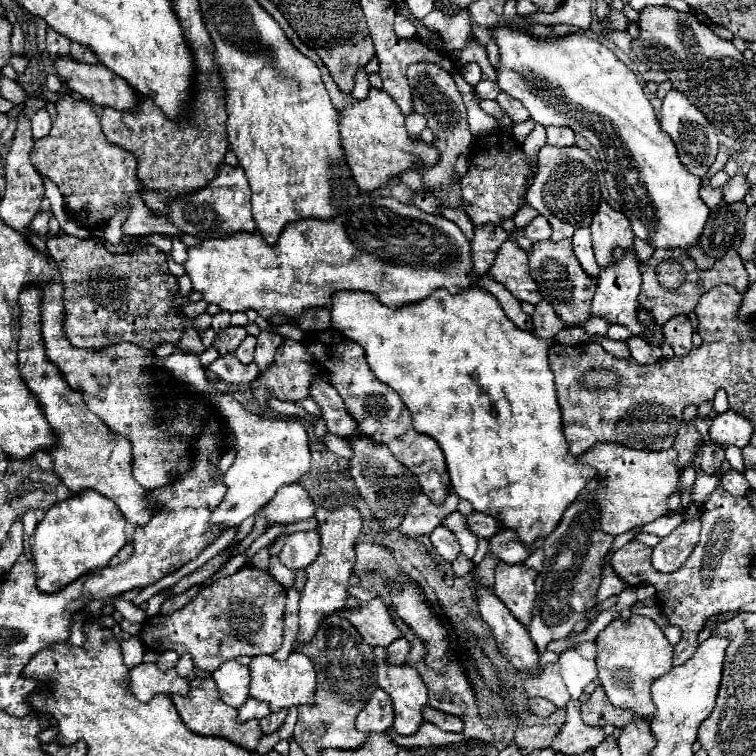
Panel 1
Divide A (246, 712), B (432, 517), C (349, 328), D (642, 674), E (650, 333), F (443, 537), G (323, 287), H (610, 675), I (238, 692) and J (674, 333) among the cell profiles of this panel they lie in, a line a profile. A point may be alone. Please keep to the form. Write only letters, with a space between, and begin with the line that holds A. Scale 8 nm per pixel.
A
B
C
D H
E
F
G
I
J

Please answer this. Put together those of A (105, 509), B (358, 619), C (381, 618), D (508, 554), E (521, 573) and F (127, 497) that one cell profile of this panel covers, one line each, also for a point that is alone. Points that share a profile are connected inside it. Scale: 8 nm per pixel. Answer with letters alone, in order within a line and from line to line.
A
B C
D
E
F

